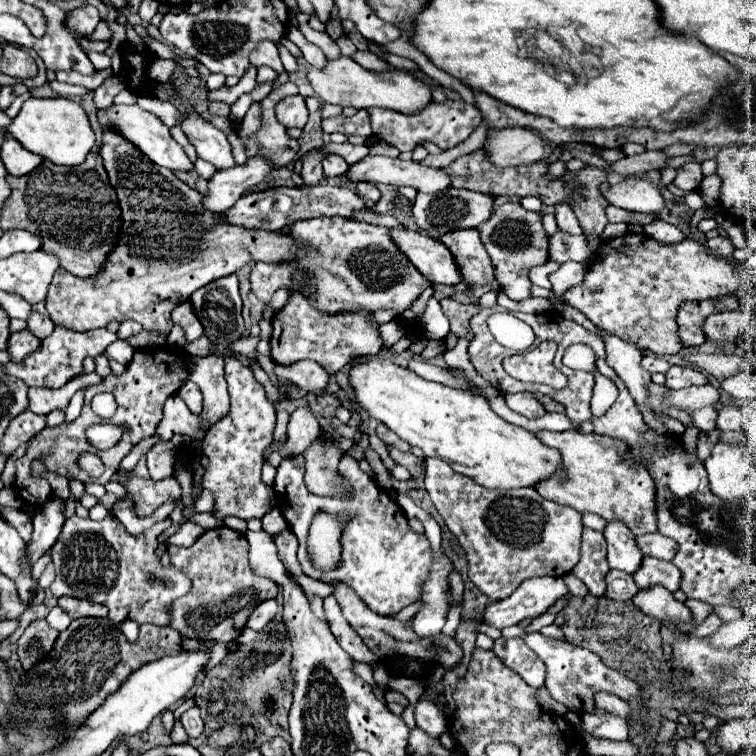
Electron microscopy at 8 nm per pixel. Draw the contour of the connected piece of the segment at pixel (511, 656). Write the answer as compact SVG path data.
M497 638L493 652L501 660L509 660L509 668L517 672L531 688L541 688L545 682L545 664L535 656L533 650L521 638Z

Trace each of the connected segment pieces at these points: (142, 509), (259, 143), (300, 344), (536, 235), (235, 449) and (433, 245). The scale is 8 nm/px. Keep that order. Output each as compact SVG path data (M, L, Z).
M119 476L119 482L129 490L127 498L135 500L137 514L141 516L149 516L155 508L159 508L167 500L181 498L181 486L173 476L159 482L153 482L151 478Z
M285 82L283 86L273 88L265 100L261 100L261 128L249 138L241 138L247 158L261 156L261 158L269 160L271 166L275 166L275 168L287 166L289 162L295 160L297 150L299 150L299 142L293 140L287 134L285 126L281 126L277 122L275 104L279 100L283 100L285 96L297 94L297 92L299 90L293 82Z
M299 292L291 294L285 308L273 318L271 358L277 364L293 364L309 358L321 364L329 374L335 374L355 358L379 354L381 346L379 326L375 324L371 312L323 316L321 312L315 312L315 308L311 308L311 300Z
M507 202L491 212L491 218L477 226L481 232L481 240L491 256L491 264L495 270L495 278L503 292L511 300L525 300L531 296L531 282L529 282L529 270L533 266L545 264L549 258L549 242L547 234L541 224L541 214L529 212L521 208L521 204Z
M225 356L225 378L229 382L231 410L225 418L221 418L215 426L211 426L209 434L203 440L203 454L209 464L205 466L201 486L211 490L215 498L215 516L225 520L227 516L237 516L247 520L247 516L263 518L271 512L271 496L273 488L263 484L261 480L261 464L263 452L273 442L275 428L275 408L267 400L265 390L255 380L253 372L245 368L239 360Z
M391 230L391 234L395 236L399 248L407 252L407 258L415 264L415 268L419 268L431 284L457 286L463 282L453 254L443 242L415 230Z

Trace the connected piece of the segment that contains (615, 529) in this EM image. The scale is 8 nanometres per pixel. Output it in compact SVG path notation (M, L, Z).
M609 522L605 528L605 540L607 540L607 562L609 568L623 570L627 574L635 574L641 566L643 554L635 548L635 536L625 524Z

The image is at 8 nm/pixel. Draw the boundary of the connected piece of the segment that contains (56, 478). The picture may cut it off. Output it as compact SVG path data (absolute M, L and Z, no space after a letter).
M49 471L47 474L47 479L55 494L63 499L67 499L70 496L69 484L66 478L53 471Z

